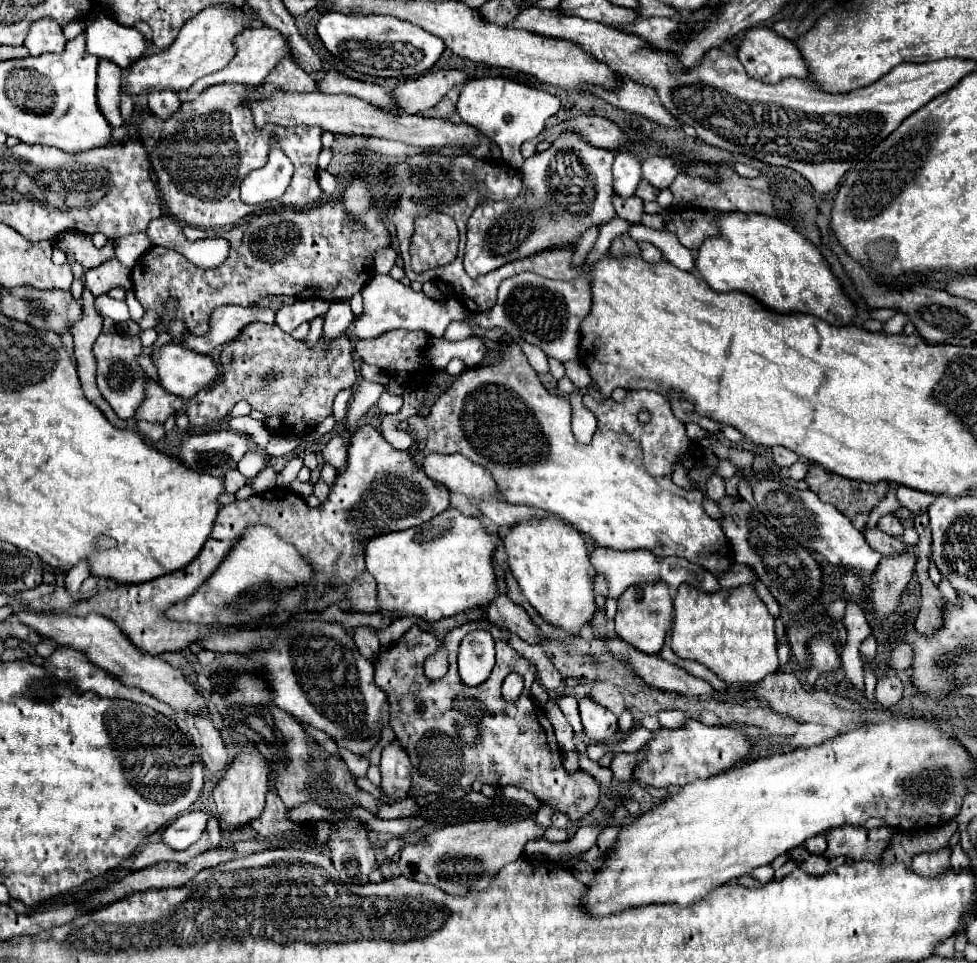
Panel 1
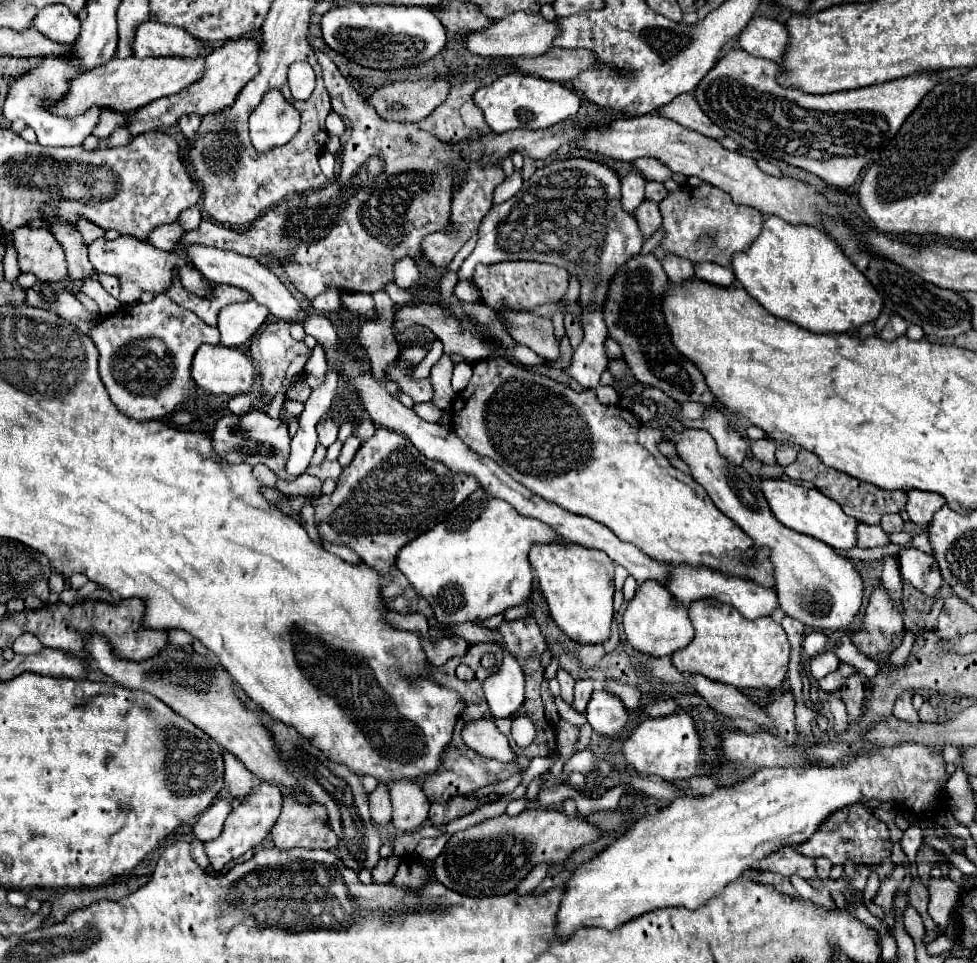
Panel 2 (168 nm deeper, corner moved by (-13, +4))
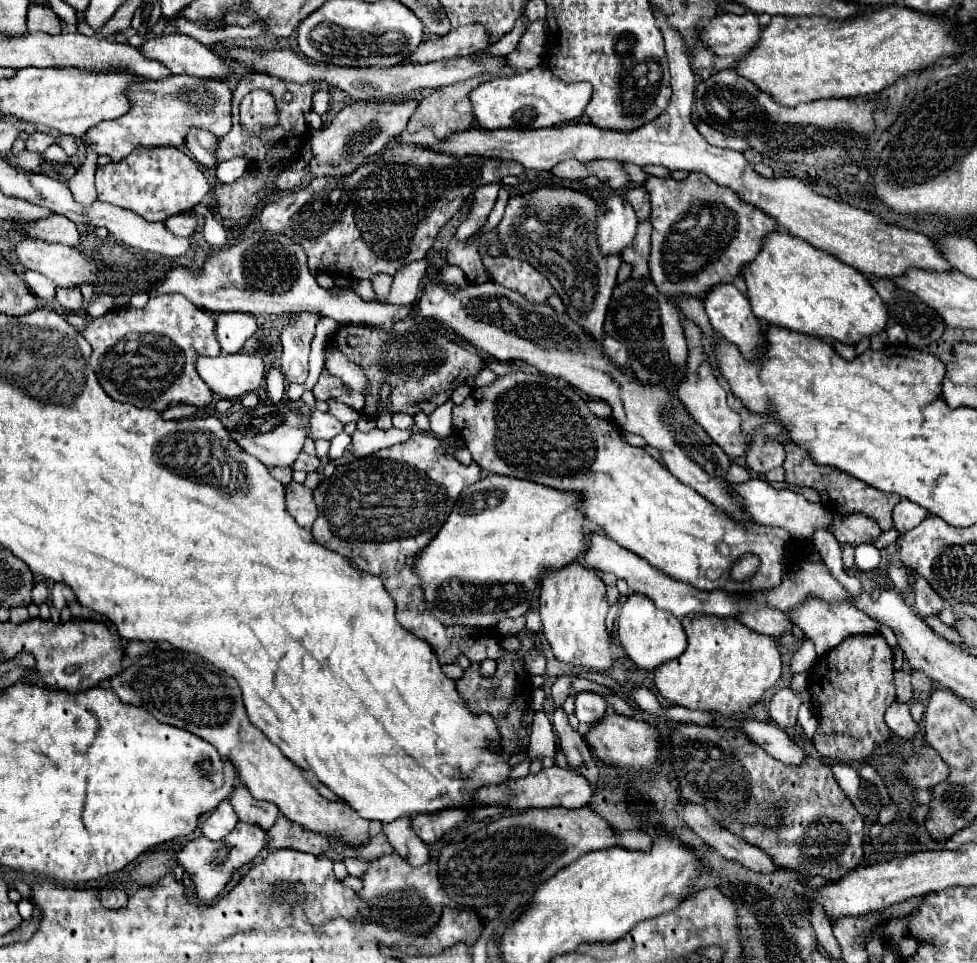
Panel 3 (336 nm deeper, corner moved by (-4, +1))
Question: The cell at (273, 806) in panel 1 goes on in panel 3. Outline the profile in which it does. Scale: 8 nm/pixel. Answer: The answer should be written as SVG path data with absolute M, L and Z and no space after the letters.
M278 817L274 829L270 829L268 833L268 851L296 849L312 855L322 855L324 851L328 851L328 847L330 845L326 837L310 833L308 829L300 829L300 825L286 821L286 817Z

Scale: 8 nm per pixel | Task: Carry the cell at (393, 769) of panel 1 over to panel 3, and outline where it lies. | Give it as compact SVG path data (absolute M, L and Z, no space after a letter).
M400 817L398 821L384 825L384 833L386 833L390 845L410 865L424 865L424 863L430 861L428 845L422 839L418 839L418 835L412 831L410 817Z

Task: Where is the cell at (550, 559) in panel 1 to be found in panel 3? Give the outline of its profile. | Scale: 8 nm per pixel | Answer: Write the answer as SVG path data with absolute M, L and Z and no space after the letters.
M574 563L560 571L546 573L540 583L538 609L544 623L544 637L558 661L594 671L606 671L614 665L610 651L612 643L606 631L606 585L596 577L594 571L588 571L580 563Z

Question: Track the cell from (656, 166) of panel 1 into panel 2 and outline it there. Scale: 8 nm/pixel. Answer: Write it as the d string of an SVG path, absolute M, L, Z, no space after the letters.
M639 158L633 162L635 168L645 176L645 180L655 180L655 182L665 182L673 178L673 172L659 160L655 158Z

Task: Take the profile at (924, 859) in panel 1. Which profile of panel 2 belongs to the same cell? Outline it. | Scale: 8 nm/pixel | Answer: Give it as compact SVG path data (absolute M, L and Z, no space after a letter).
M931 878L929 880L929 916L935 924L945 930L949 914L959 902L961 888L951 878Z

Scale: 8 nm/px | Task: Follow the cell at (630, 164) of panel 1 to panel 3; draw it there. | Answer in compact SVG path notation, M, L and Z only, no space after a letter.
M612 195L596 209L596 243L602 255L620 255L636 235L638 219L634 209L620 197Z

